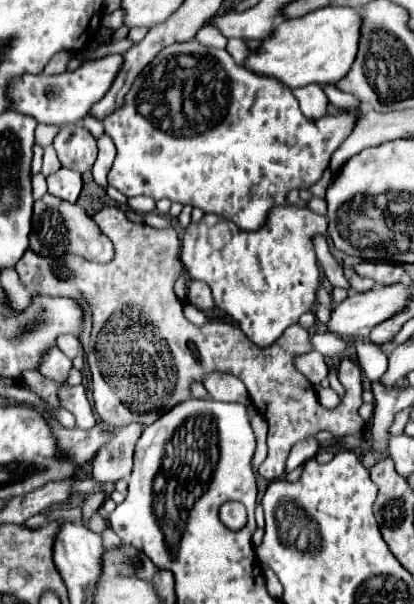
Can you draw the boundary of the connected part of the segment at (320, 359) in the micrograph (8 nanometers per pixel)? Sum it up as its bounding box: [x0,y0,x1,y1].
[295,351,329,385]

